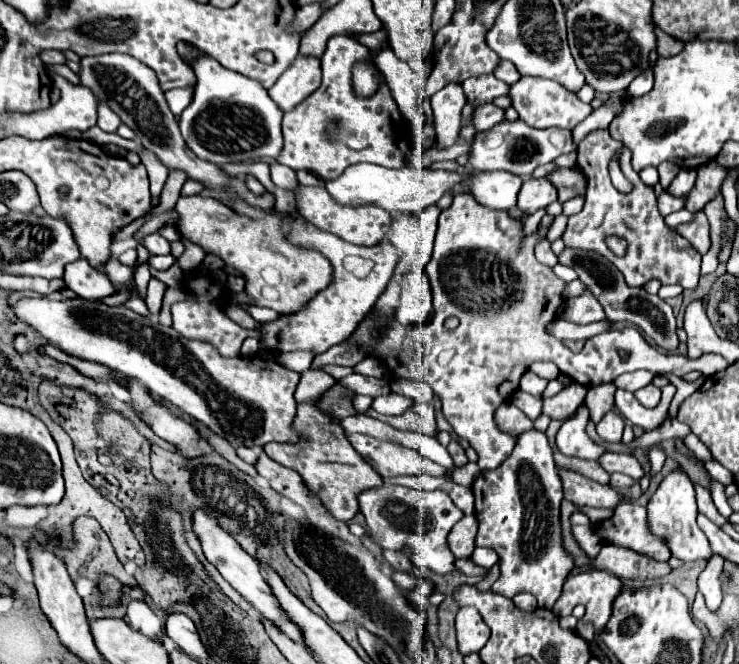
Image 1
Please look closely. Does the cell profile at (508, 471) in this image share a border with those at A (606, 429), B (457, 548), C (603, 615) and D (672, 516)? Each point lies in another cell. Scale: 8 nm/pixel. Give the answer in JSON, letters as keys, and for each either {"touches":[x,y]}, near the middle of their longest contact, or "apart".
{"A":"apart","B":{"touches":[475,538]},"C":{"touches":[561,591]},"D":"apart"}

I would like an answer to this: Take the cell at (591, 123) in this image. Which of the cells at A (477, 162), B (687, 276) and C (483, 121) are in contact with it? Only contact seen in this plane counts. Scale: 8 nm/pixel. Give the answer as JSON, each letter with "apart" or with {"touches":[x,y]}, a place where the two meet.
{"A":{"touches":[572,139]},"B":{"touches":[591,131]},"C":"apart"}

